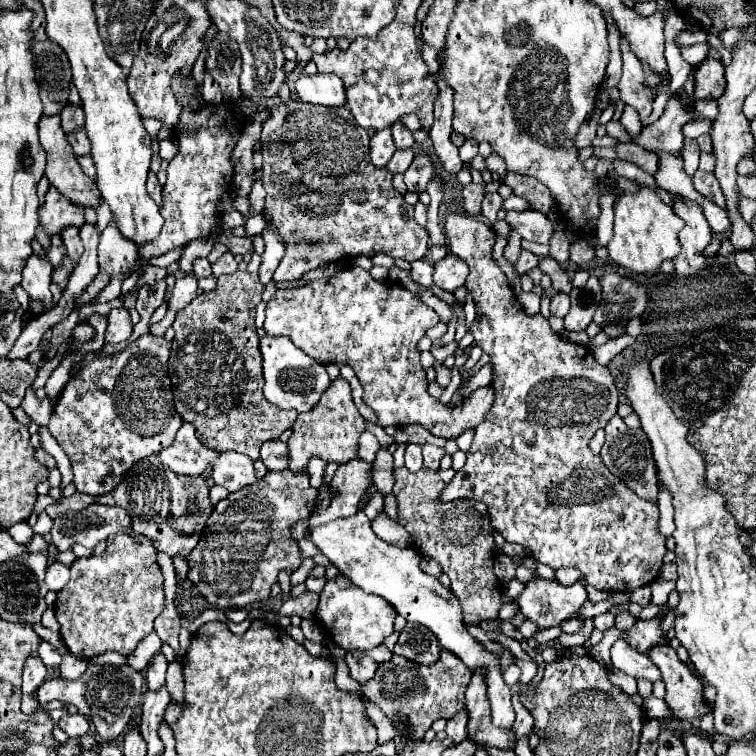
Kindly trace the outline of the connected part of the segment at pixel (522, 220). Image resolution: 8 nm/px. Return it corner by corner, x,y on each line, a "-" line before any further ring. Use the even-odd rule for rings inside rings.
506,211
506,221
522,239
534,243
548,243
554,233
554,223
538,211

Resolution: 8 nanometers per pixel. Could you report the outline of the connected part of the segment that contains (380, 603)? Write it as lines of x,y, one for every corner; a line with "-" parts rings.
336,577
328,579
318,601
316,619
324,627
326,635
346,651
370,651
376,645
382,645
388,635
392,635
396,609
378,595
368,595
360,591
350,579

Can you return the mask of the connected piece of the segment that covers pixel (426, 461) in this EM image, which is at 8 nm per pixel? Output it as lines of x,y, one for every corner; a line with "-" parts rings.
424,443
422,445
422,454
423,454
423,468
439,471
440,459
444,455
444,447
438,447
438,445
432,445
432,443

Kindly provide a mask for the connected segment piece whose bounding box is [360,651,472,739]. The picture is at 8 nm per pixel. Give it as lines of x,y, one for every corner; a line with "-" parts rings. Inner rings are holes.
442,651
440,659
434,665
420,665
394,655
390,661
378,663
376,675
368,679
368,683
360,683
362,695
382,709
382,713
392,721
398,737
400,737
400,723
396,723
398,713
408,715
408,723
412,723
412,735
422,739
430,725
444,717
450,719
452,715
464,711
464,691
470,683
472,673
468,667
450,651
-
410,711
410,713
408,713

